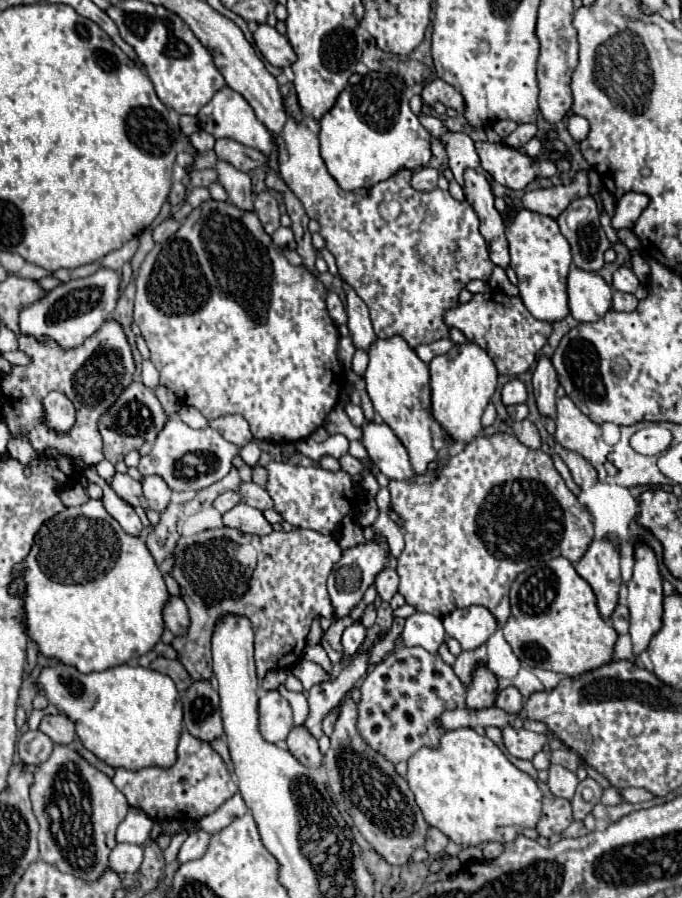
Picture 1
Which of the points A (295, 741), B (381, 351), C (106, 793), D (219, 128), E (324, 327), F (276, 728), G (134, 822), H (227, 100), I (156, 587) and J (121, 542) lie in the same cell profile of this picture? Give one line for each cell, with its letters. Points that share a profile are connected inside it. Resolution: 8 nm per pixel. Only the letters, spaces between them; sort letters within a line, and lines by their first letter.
A
B
C
D H
E
F
G
I J

